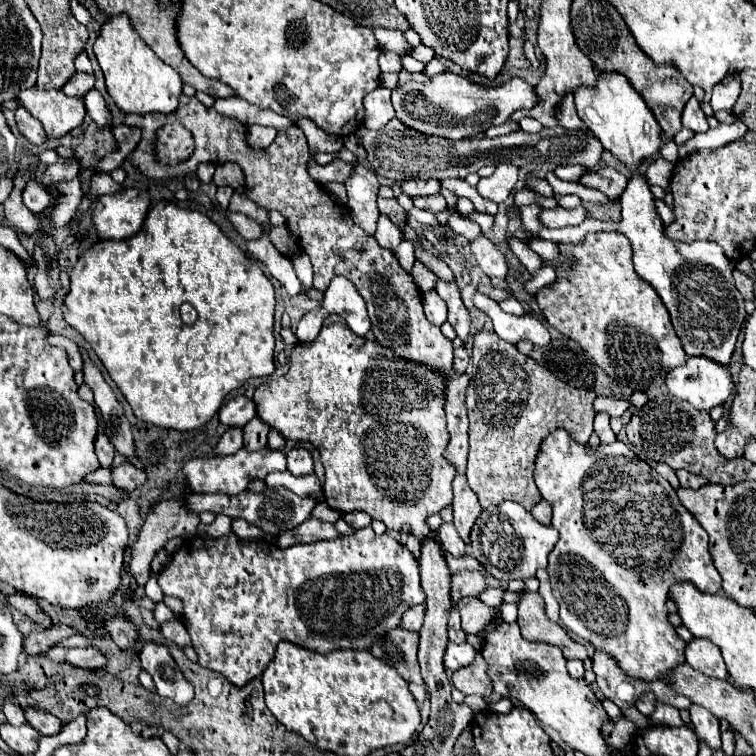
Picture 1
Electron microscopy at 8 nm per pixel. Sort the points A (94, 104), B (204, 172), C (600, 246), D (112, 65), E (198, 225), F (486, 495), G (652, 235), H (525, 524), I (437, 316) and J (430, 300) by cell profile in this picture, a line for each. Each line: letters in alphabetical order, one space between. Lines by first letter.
A
B
C
D
E
F
G
H
I J

